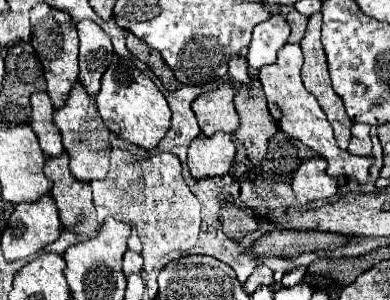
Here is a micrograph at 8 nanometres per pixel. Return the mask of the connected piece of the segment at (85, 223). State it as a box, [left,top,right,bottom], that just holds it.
[44,151,98,237]

